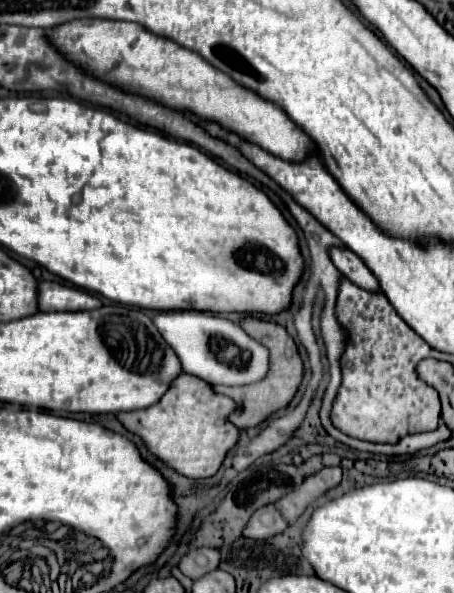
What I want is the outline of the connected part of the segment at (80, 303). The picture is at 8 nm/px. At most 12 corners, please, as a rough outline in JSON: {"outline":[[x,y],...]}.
{"outline":[[39,282],[39,310],[93,310],[95,294],[57,282]]}

